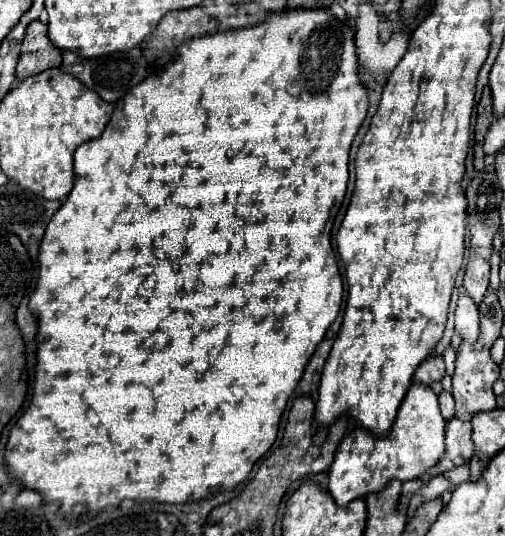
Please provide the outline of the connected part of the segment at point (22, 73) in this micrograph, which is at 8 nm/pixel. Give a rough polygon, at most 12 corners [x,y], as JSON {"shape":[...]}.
{"shape":[[30,22],[16,66],[18,80],[58,68],[62,52],[46,24]]}

